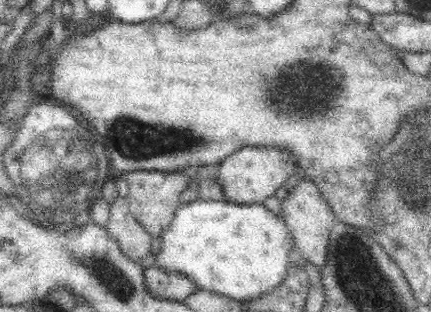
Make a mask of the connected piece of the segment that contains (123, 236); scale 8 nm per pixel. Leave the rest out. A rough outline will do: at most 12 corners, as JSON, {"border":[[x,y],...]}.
{"border":[[125,197],[109,205],[105,228],[127,259],[150,254],[152,236]]}

